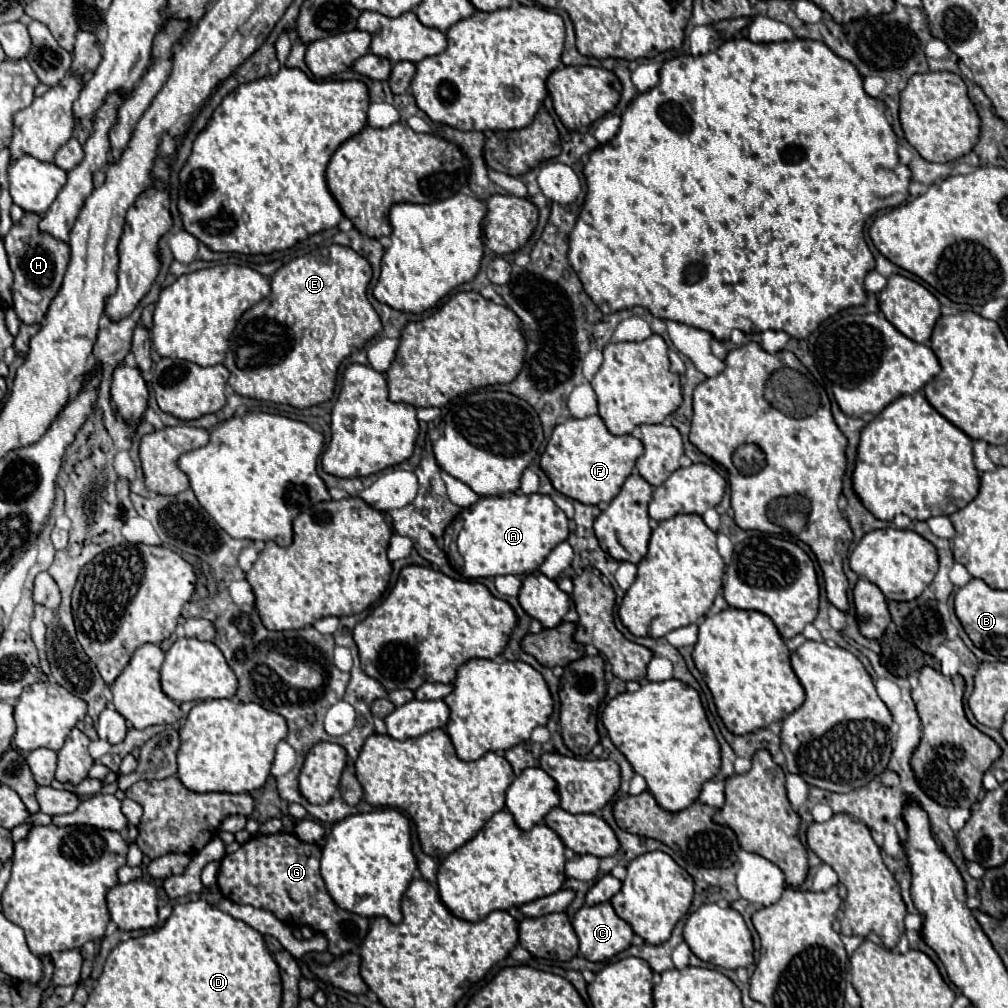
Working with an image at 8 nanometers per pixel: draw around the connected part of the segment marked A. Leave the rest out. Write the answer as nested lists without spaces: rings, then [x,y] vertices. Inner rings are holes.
[[[542,493],[480,497],[478,503],[462,511],[462,519],[464,529],[458,535],[458,551],[464,557],[462,575],[468,579],[532,573],[570,533],[566,513]]]

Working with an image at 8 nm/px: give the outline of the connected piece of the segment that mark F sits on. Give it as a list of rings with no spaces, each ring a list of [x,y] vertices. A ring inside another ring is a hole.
[[[590,415],[584,419],[568,419],[554,427],[540,467],[548,473],[552,485],[566,497],[586,505],[598,505],[600,501],[608,503],[618,495],[642,451],[640,439],[634,439],[632,435],[612,435],[600,415]]]

